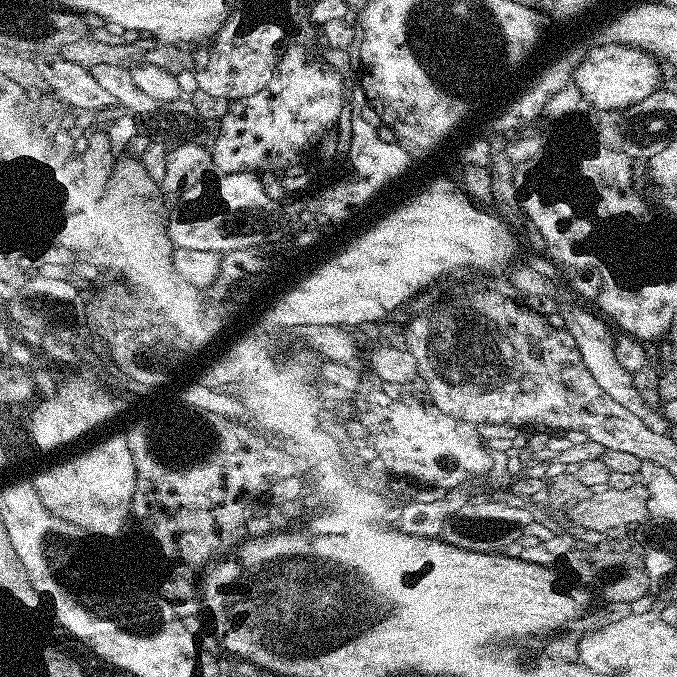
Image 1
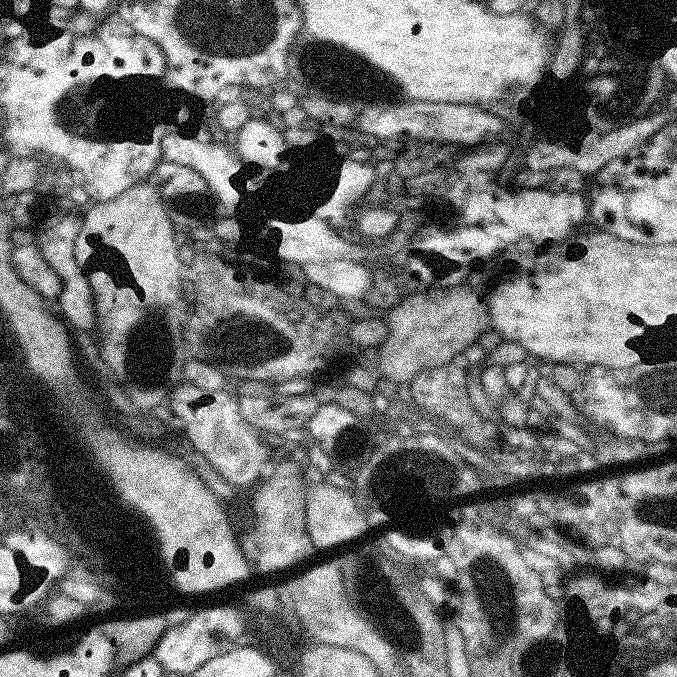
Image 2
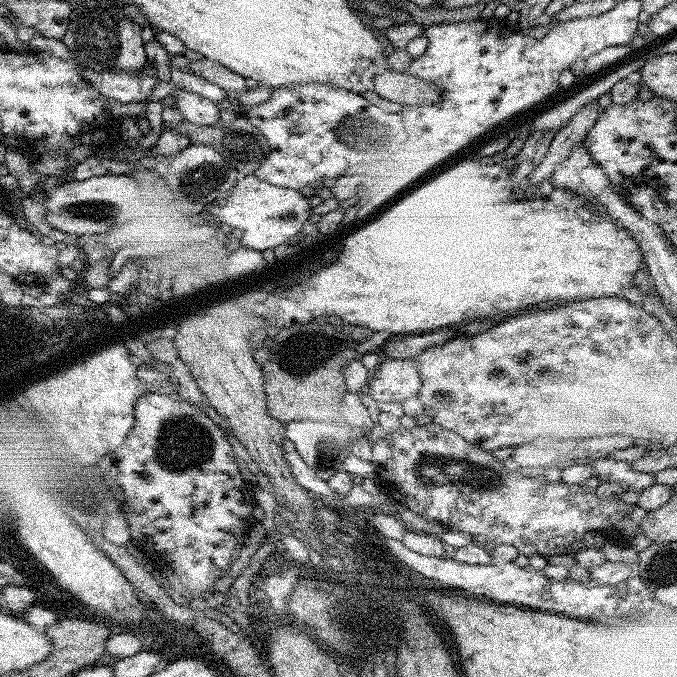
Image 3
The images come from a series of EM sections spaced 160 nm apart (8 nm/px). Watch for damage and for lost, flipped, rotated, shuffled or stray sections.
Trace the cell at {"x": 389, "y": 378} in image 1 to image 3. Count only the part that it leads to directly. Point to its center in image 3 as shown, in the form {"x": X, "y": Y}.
{"x": 393, "y": 381}

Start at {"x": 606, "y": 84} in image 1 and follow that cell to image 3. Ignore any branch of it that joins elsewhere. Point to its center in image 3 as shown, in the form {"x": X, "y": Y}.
{"x": 676, "y": 78}

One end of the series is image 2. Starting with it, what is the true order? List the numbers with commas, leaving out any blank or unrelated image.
2, 3, 1

